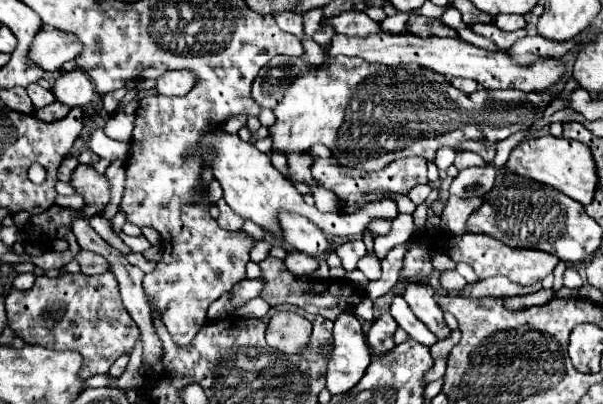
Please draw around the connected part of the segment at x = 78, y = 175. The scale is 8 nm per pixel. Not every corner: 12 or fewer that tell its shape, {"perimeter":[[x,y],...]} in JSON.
{"perimeter":[[91,165],[73,171],[71,185],[85,197],[91,217],[111,201],[109,179]]}

